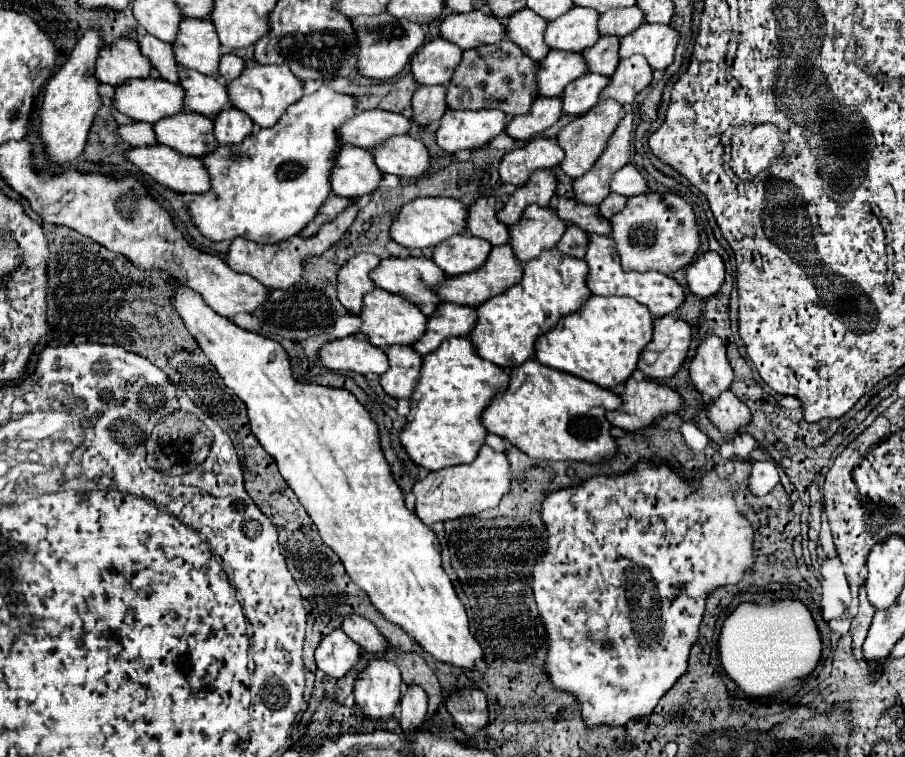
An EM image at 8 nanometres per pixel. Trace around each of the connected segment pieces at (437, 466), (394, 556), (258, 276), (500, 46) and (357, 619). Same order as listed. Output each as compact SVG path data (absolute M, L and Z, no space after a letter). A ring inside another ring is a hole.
M461 336L447 338L435 352L423 356L421 376L411 394L411 412L399 434L399 442L405 448L405 452L411 456L411 460L417 466L427 468L431 472L447 468L447 466L455 466L455 464L473 462L479 448L485 442L485 428L481 424L483 408L495 398L497 392L501 392L507 386L507 380L509 376L499 366L477 356L469 338L461 338Z
M175 286L173 302L177 312L181 312L187 330L195 336L225 384L245 402L255 436L261 446L275 456L281 476L305 506L307 514L319 528L323 542L341 558L351 580L367 592L375 608L387 620L403 626L427 654L459 668L473 668L475 660L479 660L483 652L469 632L465 608L441 566L439 540L429 526L407 510L403 492L395 484L389 464L381 452L377 424L369 418L367 410L349 390L299 384L291 374L287 352L277 342L235 326L231 320L213 312L203 298L189 288Z
M357 198L351 200L351 206L347 206L335 220L323 224L319 228L319 232L311 238L301 238L301 236L291 236L289 240L277 242L277 244L255 244L251 240L243 240L243 238L235 238L229 246L229 252L225 256L225 262L241 274L249 274L255 280L259 280L261 284L269 286L269 288L277 288L277 286L291 286L291 280L299 280L299 276L303 274L303 260L307 256L315 256L315 254L323 254L327 248L331 248L343 234L345 230L353 224L355 216L359 212L357 206Z
M509 38L495 44L465 50L461 62L457 64L453 78L447 86L447 106L453 110L481 110L497 108L509 116L527 114L535 102L535 70L537 62L523 56Z
M347 616L341 628L353 642L357 642L367 652L381 652L387 648L387 640L377 632L377 628L369 620L361 616Z

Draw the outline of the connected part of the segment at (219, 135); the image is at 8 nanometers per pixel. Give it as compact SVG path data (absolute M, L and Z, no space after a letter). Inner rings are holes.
M229 108L219 112L219 116L215 116L213 130L215 130L215 140L219 144L241 144L245 136L253 132L253 122L247 114Z

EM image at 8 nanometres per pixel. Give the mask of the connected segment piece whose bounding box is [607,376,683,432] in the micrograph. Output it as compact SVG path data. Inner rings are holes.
M633 376L623 384L619 398L621 406L613 412L607 412L607 420L625 432L645 428L661 414L677 414L683 406L681 396L669 386L661 386L653 380L637 382Z

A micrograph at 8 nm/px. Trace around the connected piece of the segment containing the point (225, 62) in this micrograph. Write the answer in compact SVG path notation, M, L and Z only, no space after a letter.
M223 54L219 58L219 74L227 80L237 78L243 68L245 68L245 62L237 54Z

